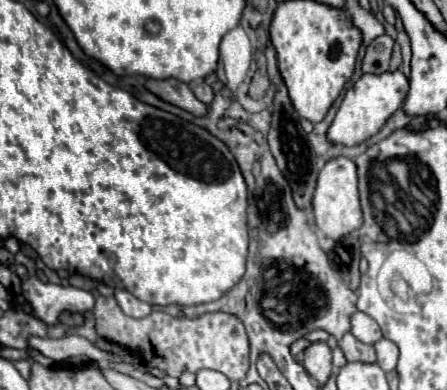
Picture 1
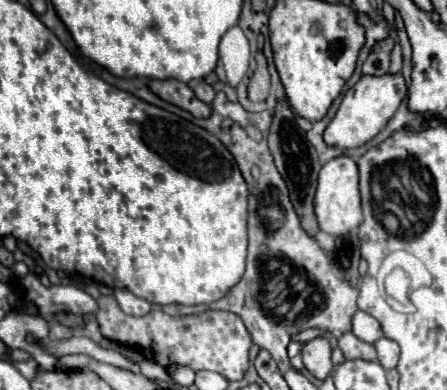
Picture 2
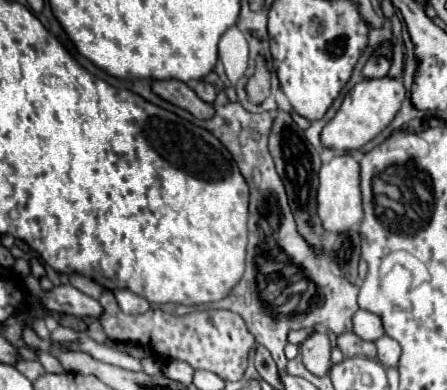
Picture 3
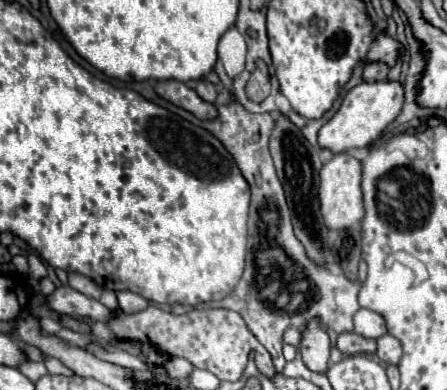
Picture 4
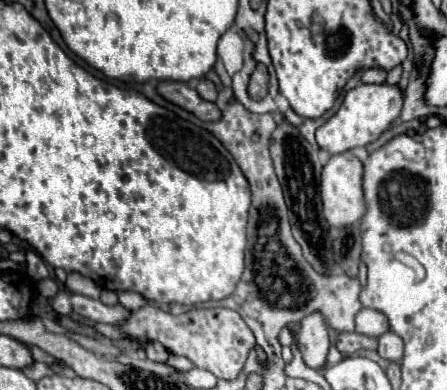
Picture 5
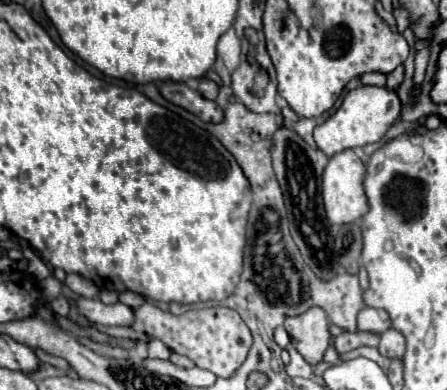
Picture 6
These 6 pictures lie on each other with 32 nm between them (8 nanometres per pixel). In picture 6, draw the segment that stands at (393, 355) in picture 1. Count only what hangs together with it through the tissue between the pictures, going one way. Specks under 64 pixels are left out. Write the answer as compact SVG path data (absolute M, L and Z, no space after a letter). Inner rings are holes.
M390 328L388 332L384 332L380 336L380 346L378 346L380 354L386 358L396 358L402 360L404 356L404 336L400 336L400 332L396 332L394 328Z

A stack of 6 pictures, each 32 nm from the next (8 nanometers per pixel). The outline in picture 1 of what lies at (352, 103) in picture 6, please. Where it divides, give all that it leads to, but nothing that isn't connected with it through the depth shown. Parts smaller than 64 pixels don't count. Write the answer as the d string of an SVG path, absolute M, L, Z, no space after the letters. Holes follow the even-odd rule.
M394 70L394 72L382 72L382 74L362 74L362 78L348 88L338 114L328 128L328 140L334 144L344 144L344 146L356 146L376 134L384 122L402 106L404 96L408 94L410 82L404 72Z

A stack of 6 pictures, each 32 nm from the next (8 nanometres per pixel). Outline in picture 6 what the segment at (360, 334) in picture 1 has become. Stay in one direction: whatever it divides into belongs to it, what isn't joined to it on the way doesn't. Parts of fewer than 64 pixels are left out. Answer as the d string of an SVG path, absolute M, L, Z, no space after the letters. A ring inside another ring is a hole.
M364 308L358 314L358 332L372 332L372 334L382 334L390 328L388 314L378 308Z

